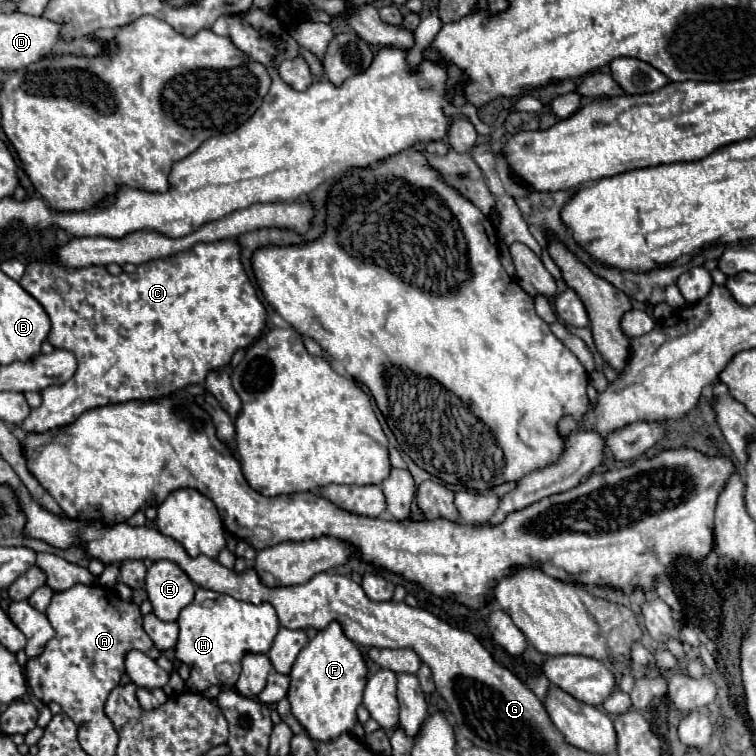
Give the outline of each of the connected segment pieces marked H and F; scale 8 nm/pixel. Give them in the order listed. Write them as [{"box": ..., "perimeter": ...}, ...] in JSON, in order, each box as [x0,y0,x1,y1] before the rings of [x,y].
[{"box":[175,587,279,691],"perimeter":[[[197,587],[193,603],[181,611],[177,623],[179,639],[175,645],[175,657],[191,669],[191,675],[185,681],[189,691],[205,691],[211,685],[233,687],[239,677],[243,655],[267,653],[279,631],[279,619],[273,605],[253,605],[203,587]]]},{"box":[287,623,367,743],"perimeter":[[[331,623],[309,641],[293,663],[289,677],[291,687],[287,699],[291,703],[291,713],[313,741],[329,743],[339,735],[353,731],[357,723],[357,705],[363,699],[367,683],[367,667],[359,649],[345,637],[339,623]]]}]

